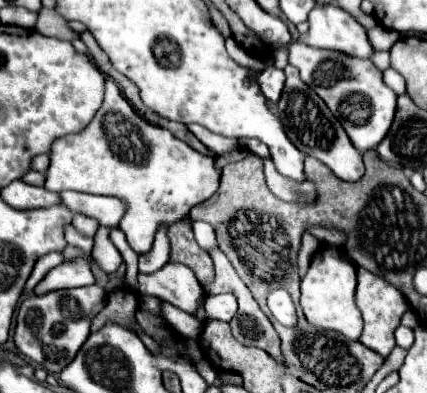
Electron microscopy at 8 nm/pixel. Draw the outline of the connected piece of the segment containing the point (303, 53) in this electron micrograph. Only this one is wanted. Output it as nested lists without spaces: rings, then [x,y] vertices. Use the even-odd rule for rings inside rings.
[[[296,40],[288,44],[288,64],[296,66],[300,78],[326,102],[328,108],[332,108],[356,150],[374,150],[384,140],[394,120],[396,94],[384,84],[382,72],[372,60],[358,60],[334,50],[318,50]]]

